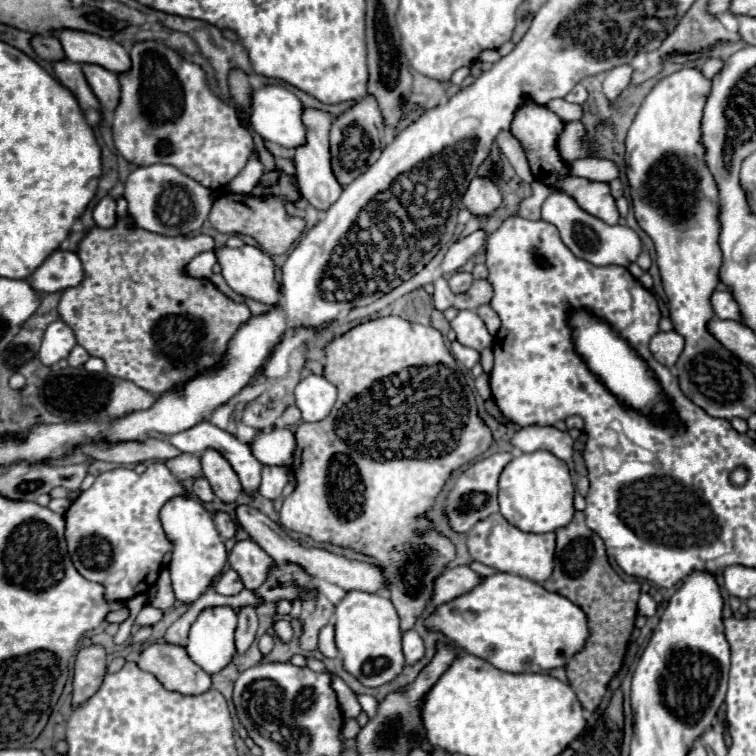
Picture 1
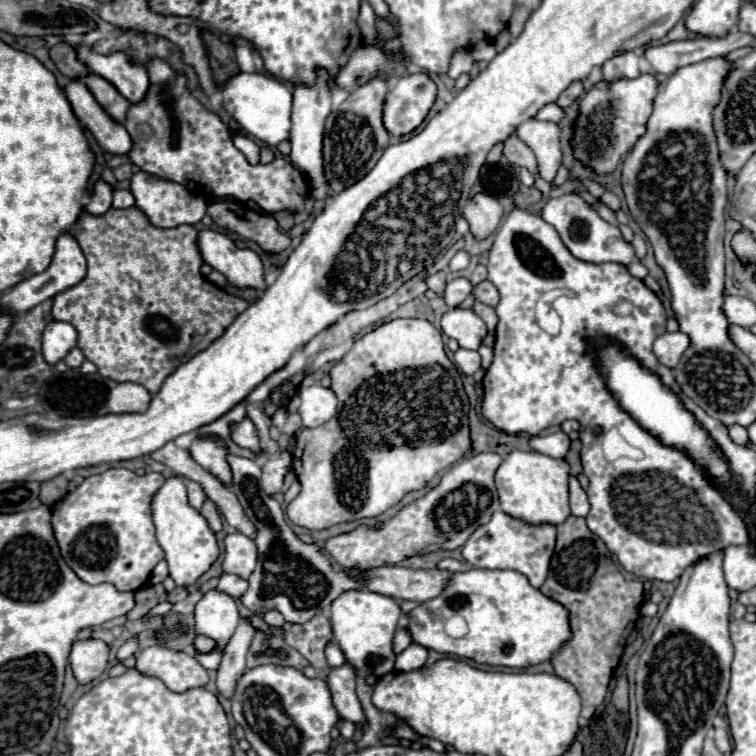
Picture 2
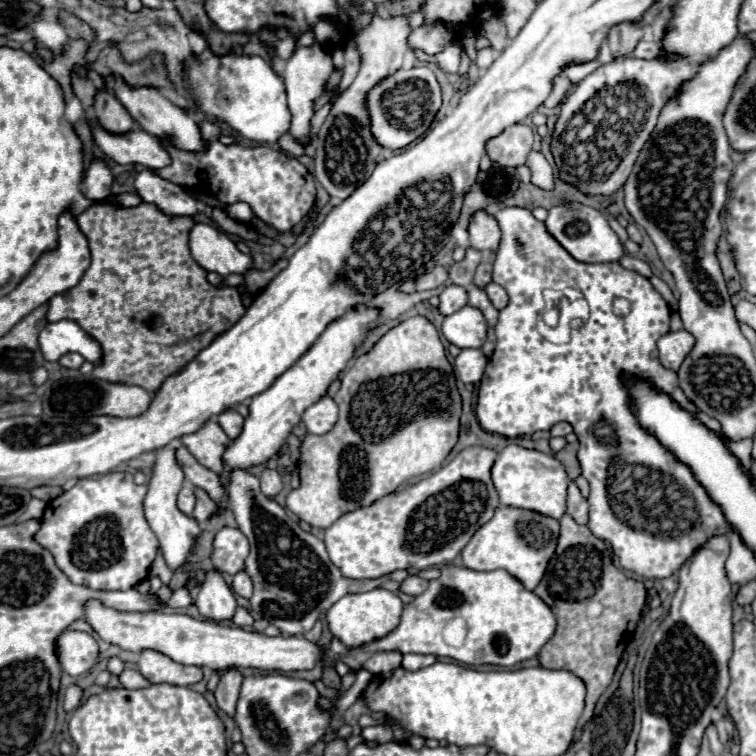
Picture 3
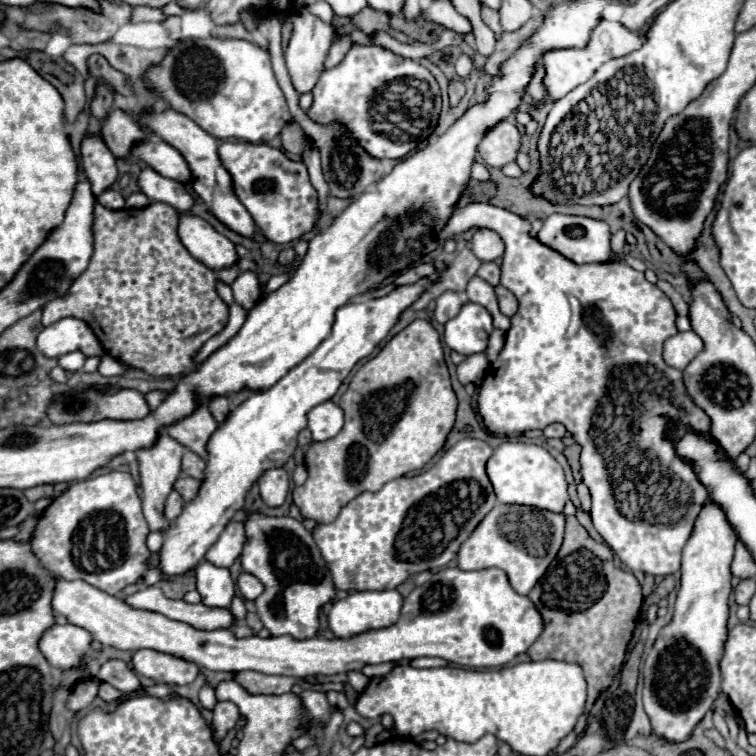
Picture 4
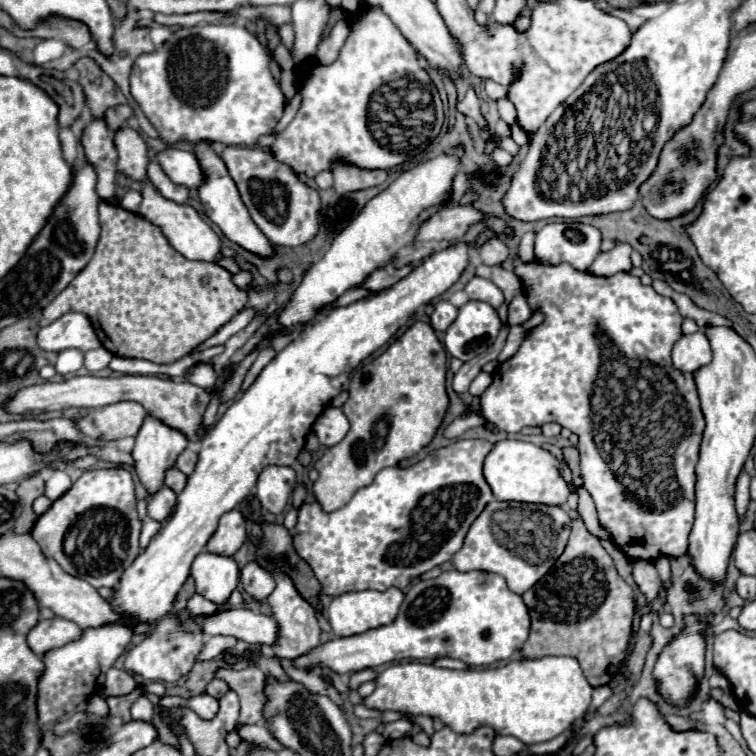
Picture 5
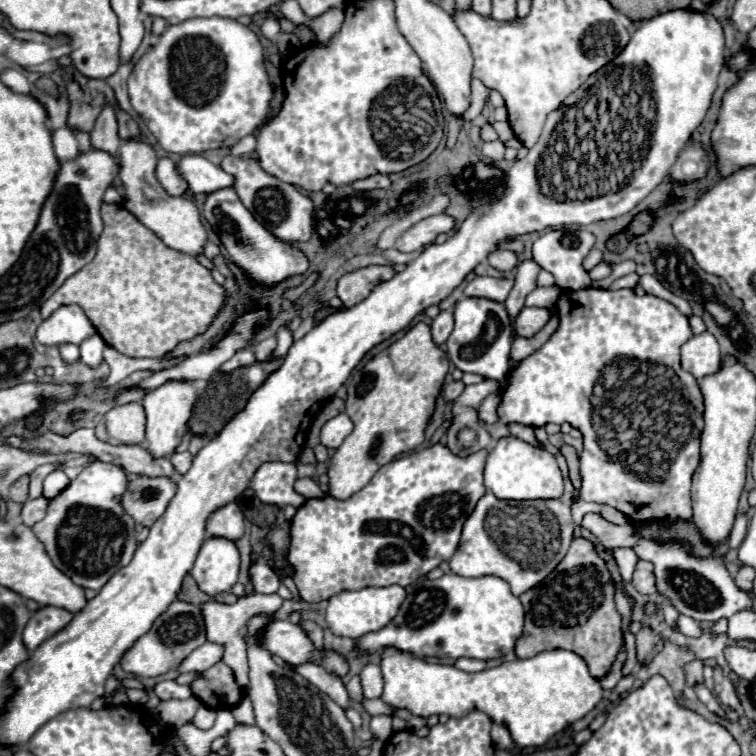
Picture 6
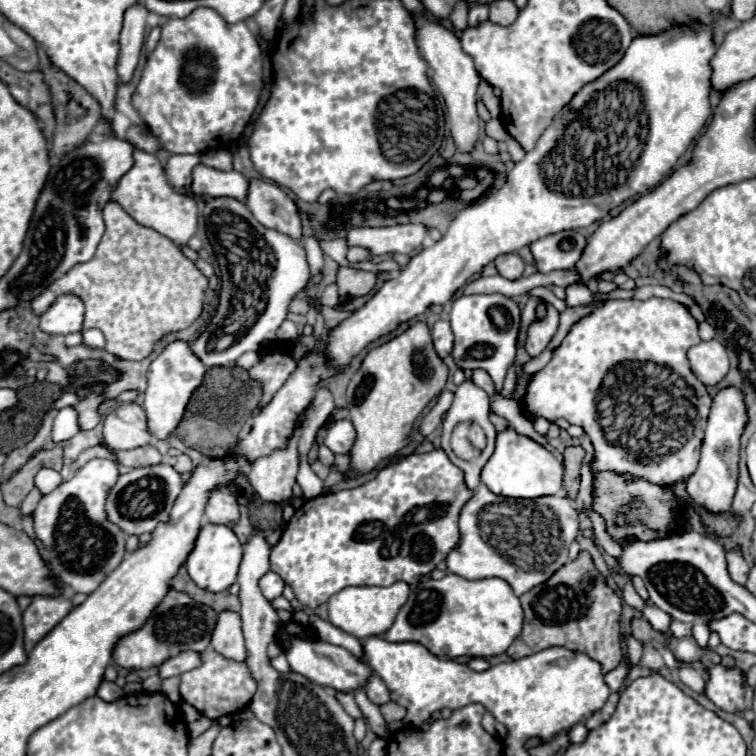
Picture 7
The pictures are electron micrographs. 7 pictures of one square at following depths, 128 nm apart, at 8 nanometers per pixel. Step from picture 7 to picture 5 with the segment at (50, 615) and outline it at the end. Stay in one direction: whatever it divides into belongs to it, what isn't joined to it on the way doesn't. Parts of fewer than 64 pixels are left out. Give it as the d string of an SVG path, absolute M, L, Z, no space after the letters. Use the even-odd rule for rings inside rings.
M54 618L54 620L40 620L36 628L28 634L28 646L38 654L40 658L54 650L60 648L72 640L78 640L82 636L82 628L70 620L64 618Z

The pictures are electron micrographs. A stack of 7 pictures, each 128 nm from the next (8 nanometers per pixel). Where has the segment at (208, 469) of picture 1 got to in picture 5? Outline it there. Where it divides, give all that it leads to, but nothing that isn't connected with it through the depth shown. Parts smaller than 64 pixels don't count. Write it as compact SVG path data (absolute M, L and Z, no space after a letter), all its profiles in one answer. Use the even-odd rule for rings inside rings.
M74 376L66 378L64 382L44 382L30 388L16 392L16 396L6 404L6 410L12 414L36 416L48 410L62 410L62 408L98 408L108 406L122 400L140 402L148 414L162 424L180 430L188 440L196 442L206 434L204 428L204 412L210 402L210 394L206 394L200 386L190 382L174 382L174 380L160 380L154 376L118 376L118 378L98 378L98 376Z

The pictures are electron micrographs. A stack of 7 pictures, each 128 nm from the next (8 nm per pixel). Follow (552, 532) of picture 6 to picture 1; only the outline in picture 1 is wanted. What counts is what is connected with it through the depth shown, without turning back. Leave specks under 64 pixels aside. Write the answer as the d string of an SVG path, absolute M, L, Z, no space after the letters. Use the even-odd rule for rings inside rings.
M492 514L492 516L480 520L480 524L476 524L468 532L468 550L470 550L470 556L476 562L492 566L500 572L510 572L510 574L524 576L524 578L534 580L538 584L542 584L552 574L554 546L556 546L554 532L548 532L548 534L522 532L516 526L508 524L502 514Z

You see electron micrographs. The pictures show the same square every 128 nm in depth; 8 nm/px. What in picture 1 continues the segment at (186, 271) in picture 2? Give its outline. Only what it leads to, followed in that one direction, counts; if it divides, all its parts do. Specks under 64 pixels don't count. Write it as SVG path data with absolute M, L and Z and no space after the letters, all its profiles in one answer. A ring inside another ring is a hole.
M118 220L118 224L108 230L94 226L86 234L78 248L86 278L80 286L62 292L58 312L74 330L78 344L84 346L90 356L98 356L106 362L108 374L130 380L136 386L160 396L172 388L184 386L204 370L216 368L222 362L228 342L236 330L252 318L252 314L246 304L236 304L210 280L198 280L186 274L184 268L196 254L214 248L214 240L210 236L196 234L168 238L142 228L130 228L130 222L132 220Z

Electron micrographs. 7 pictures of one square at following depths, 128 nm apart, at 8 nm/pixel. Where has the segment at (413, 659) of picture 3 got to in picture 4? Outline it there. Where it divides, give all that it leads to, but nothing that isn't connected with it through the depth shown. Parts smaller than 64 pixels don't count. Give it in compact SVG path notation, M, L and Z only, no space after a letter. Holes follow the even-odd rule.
M414 658L410 660L410 664L414 668L438 668L438 666L446 666L448 662L442 658Z

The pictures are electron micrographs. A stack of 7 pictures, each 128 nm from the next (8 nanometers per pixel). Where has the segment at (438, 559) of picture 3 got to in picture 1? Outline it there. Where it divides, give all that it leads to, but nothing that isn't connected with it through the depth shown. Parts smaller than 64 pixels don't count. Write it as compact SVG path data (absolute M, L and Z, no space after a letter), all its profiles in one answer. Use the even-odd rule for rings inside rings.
M498 452L498 454L492 454L492 456L472 464L466 472L460 474L456 488L448 494L448 506L446 506L446 514L456 532L468 532L476 522L498 512L498 500L496 500L498 476L510 460L512 460L510 452Z

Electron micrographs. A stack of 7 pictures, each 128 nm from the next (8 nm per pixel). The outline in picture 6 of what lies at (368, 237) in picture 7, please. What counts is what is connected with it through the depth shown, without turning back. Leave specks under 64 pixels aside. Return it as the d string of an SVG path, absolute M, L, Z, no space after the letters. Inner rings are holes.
M438 214L438 216L424 218L402 236L402 244L400 244L398 250L402 250L402 252L420 250L420 248L432 244L438 234L450 232L454 228L454 224L456 224L456 220L448 214Z

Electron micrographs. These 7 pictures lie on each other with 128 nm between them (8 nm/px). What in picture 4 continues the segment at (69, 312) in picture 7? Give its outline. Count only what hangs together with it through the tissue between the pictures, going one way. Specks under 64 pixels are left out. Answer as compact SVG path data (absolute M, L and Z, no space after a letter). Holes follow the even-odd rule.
M64 318L44 328L38 334L38 350L48 358L58 358L74 350L80 350L84 356L104 354L102 344L96 340L88 324L76 318Z

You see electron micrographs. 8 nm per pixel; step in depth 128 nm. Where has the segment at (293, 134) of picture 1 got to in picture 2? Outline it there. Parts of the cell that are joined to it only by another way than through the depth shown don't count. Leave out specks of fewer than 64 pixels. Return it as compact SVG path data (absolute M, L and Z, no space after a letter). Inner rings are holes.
M236 74L228 80L228 84L222 90L224 106L232 118L256 140L266 142L268 146L276 146L290 138L290 108L292 108L292 92L280 84L272 76L264 74Z

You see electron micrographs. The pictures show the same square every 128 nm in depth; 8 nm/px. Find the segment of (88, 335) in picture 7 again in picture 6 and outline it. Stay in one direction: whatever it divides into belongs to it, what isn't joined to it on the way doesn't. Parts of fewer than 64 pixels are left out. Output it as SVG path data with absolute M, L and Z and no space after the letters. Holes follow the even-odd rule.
M94 334L92 338L88 338L80 344L80 360L90 368L98 368L104 362L104 358L102 358L104 346L106 346L104 340L98 334Z

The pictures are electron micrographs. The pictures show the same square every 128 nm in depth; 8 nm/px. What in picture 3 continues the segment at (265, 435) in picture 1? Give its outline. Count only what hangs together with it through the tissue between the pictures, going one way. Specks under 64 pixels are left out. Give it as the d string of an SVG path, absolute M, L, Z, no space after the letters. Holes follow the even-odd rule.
M226 410L218 416L218 424L222 426L222 430L234 440L240 434L240 428L244 424L244 418L236 412L236 410Z

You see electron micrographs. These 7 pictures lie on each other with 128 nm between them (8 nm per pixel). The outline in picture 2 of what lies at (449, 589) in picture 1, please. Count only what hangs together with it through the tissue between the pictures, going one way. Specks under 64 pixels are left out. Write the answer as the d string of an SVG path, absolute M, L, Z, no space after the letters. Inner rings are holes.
M380 566L370 570L360 568L340 568L348 576L356 576L364 584L364 590L378 592L392 598L406 598L414 602L426 602L440 596L448 586L448 570L408 570L400 566Z

